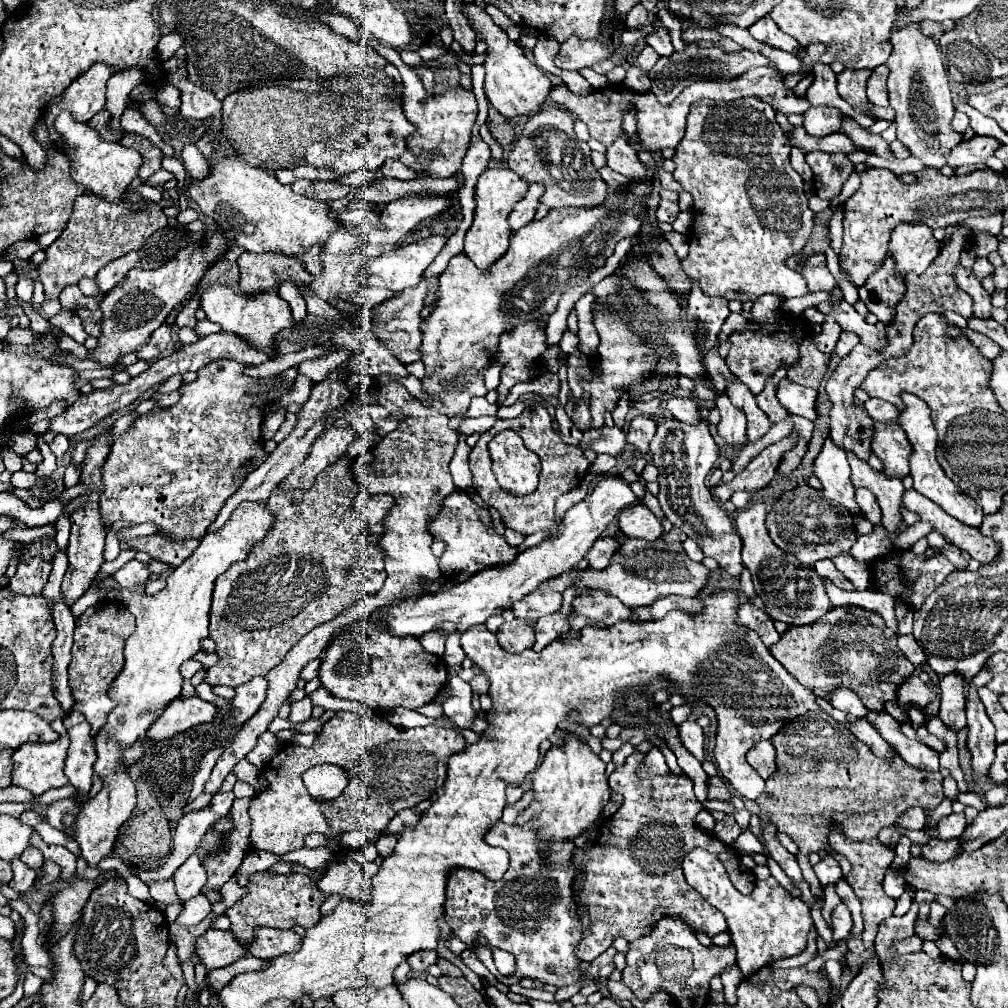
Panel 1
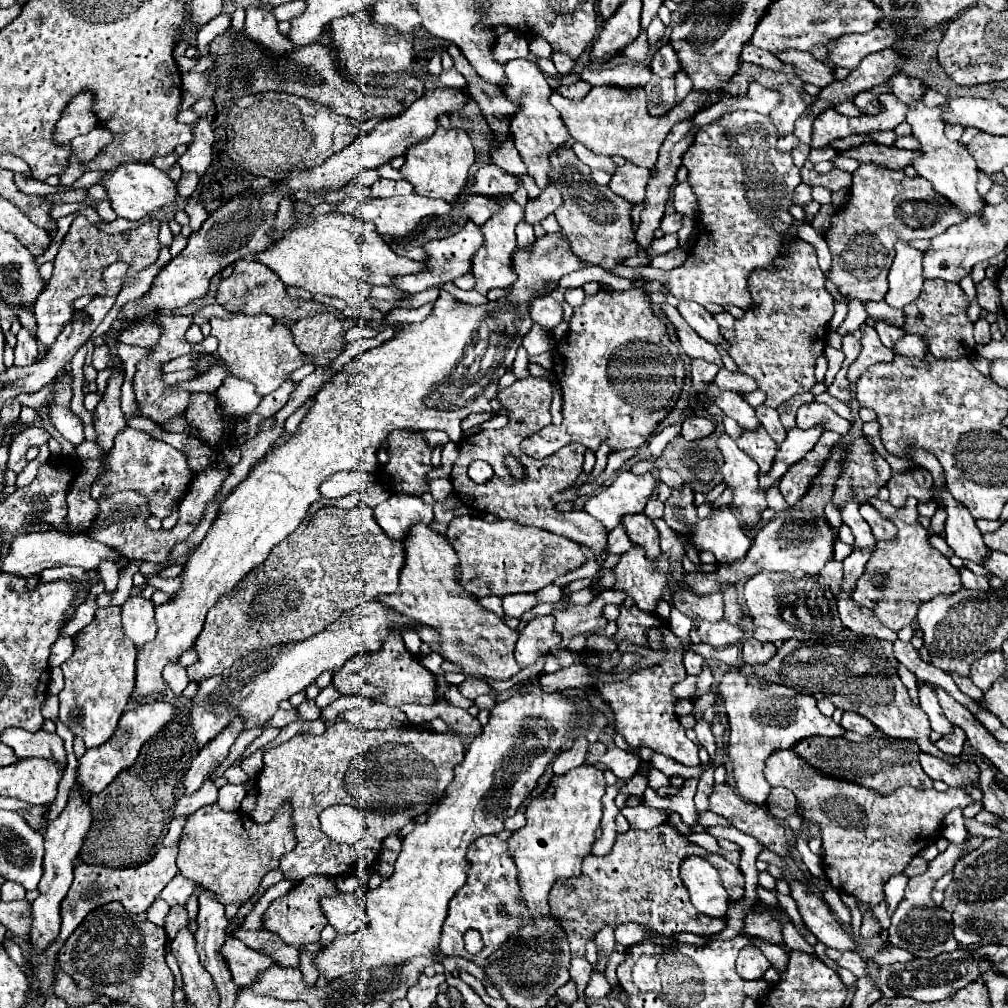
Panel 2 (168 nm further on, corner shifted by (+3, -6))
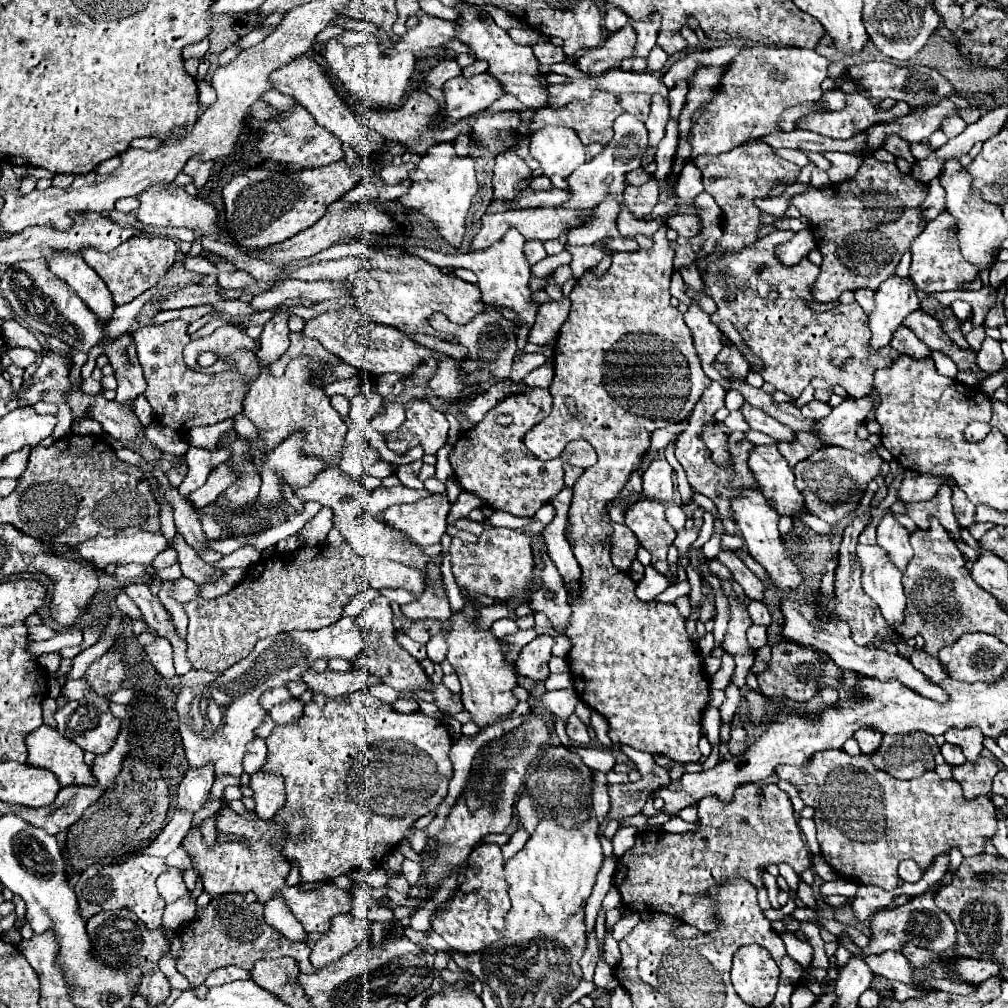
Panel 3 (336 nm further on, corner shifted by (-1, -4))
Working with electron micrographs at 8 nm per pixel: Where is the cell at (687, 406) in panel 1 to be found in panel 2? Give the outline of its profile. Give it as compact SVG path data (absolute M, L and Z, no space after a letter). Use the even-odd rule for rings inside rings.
M686 416L682 422L682 436L686 440L698 440L714 432L714 422L704 416Z

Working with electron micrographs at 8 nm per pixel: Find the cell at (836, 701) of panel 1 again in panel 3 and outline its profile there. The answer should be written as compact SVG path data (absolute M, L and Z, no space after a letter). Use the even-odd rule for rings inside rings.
M866 728L862 732L858 732L858 736L854 736L862 754L874 754L880 744L882 744L882 736L878 736L878 732L866 732Z

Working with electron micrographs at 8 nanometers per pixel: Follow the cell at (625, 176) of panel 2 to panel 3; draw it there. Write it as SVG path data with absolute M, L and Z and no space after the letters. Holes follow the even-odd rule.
M652 178L642 186L626 186L626 208L636 220L644 220L658 204L658 182Z

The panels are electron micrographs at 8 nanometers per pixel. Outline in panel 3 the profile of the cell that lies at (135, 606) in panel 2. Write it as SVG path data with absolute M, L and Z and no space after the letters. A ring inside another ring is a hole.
M156 636L156 640L144 648L150 662L154 664L154 668L158 670L158 674L162 674L164 678L174 678L174 664L172 664L172 646L166 638Z

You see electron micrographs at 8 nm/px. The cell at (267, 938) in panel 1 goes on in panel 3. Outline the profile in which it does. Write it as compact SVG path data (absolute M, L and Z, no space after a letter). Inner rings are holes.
M232 892L232 894L214 896L208 906L196 912L192 922L188 922L178 930L178 936L182 938L178 972L184 974L192 986L200 986L214 968L234 964L244 970L252 970L254 962L260 958L290 956L300 964L300 970L304 974L316 972L316 968L308 960L312 948L306 942L288 940L276 928L268 926L264 922L264 904L262 902L248 904L244 900L244 894Z

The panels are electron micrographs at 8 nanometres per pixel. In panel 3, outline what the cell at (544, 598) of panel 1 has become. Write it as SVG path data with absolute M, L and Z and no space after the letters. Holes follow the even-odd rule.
M540 636L532 640L528 646L522 648L516 668L520 676L532 678L536 682L544 682L548 678L548 660L550 660L550 650L554 646L554 638L550 636Z

